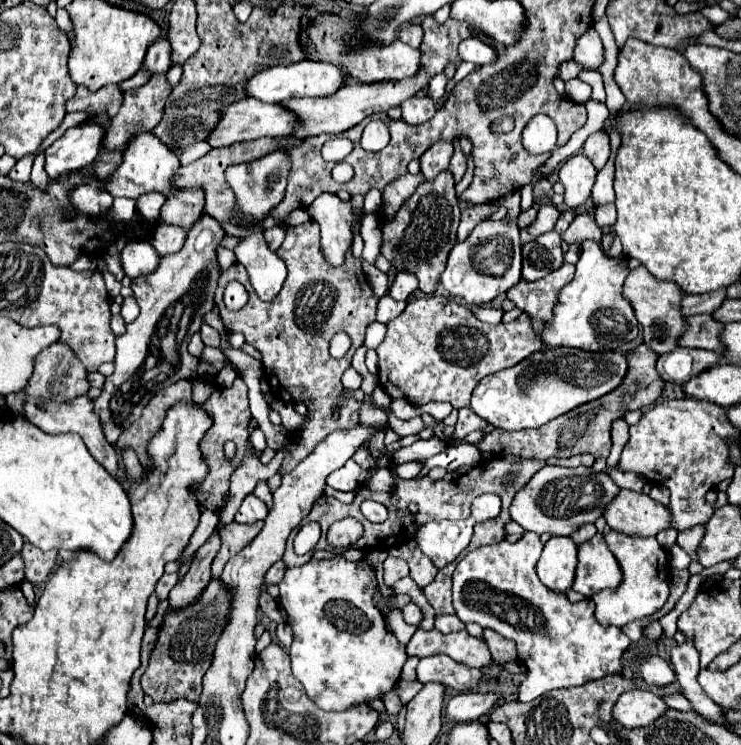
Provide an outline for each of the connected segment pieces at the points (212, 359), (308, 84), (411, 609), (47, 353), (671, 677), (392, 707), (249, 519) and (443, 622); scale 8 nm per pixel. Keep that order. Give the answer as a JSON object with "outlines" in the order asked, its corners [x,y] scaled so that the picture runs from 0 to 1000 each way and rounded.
{"outlines":[[[[277,466],[274,474],[271,474],[271,482],[277,482],[287,493],[301,493],[304,490],[304,479],[301,479],[296,466]]],[[[412,79],[406,85],[371,87],[358,95],[350,95],[333,109],[333,125],[358,138],[379,138],[379,136],[398,133],[398,130],[444,130],[455,125],[460,114],[468,114],[468,101],[455,87]]],[[[552,809],[552,812],[547,812],[544,815],[544,828],[547,828],[547,834],[549,836],[557,836],[557,839],[565,839],[568,834],[571,834],[571,820],[568,820],[568,815],[563,815],[560,809]]],[[[72,460],[47,482],[47,498],[34,525],[42,533],[85,541],[120,525],[117,498],[90,463]]],[[[876,879],[876,882],[865,885],[860,890],[860,898],[862,898],[862,906],[876,919],[884,919],[884,922],[897,922],[897,919],[906,919],[914,914],[914,906],[908,903],[906,893],[897,885],[892,885],[889,879]]],[[[533,928],[520,930],[520,933],[517,933],[517,944],[520,944],[520,949],[522,949],[522,957],[528,957],[528,960],[536,960],[538,952],[544,949],[544,944],[538,941],[538,936],[536,936]]],[[[336,664],[328,672],[325,686],[317,691],[317,699],[320,702],[341,703],[350,697],[358,697],[358,694],[360,694],[360,678],[350,667]]],[[[590,826],[587,828],[587,844],[598,851],[606,851],[628,844],[628,839],[614,826]]]]}

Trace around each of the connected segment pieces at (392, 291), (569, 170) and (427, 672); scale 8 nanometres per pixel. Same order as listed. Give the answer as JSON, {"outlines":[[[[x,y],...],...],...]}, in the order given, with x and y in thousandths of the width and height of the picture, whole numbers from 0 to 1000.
{"outlines":[[[[536,366],[528,385],[525,385],[525,396],[536,404],[547,404],[557,391],[563,391],[563,372],[557,372],[555,366]]],[[[779,205],[768,211],[757,227],[754,227],[754,243],[762,251],[762,275],[771,283],[779,283],[781,278],[789,275],[792,264],[798,264],[798,251],[803,246],[803,224],[800,219],[787,208]]],[[[603,879],[568,883],[561,897],[561,905],[568,917],[590,914],[590,917],[611,922],[617,928],[630,928],[630,925],[644,922],[646,911],[649,911],[646,898],[628,895]]]]}

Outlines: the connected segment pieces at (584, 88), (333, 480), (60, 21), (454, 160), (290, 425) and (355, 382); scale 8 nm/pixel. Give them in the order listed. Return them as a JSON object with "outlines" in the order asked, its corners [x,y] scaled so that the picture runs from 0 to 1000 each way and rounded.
{"outlines":[[[[771,106],[762,111],[762,125],[773,136],[792,136],[798,130],[798,117],[781,106]]],[[[471,616],[460,630],[441,640],[441,651],[455,659],[476,659],[493,648],[493,630],[487,630],[476,616]]],[[[77,12],[74,28],[77,28],[77,34],[80,34],[80,36],[82,36],[82,39],[85,39],[85,42],[93,47],[93,50],[99,50],[99,31],[96,31],[93,17],[90,17],[88,12]]],[[[614,187],[611,191],[613,197],[613,207],[609,212],[606,228],[611,234],[614,246],[618,246],[623,238],[626,236],[630,220],[629,220],[629,212],[625,208],[625,204],[622,203],[621,189],[618,187]]],[[[363,538],[366,549],[374,549],[379,562],[382,562],[382,573],[390,579],[404,579],[409,573],[409,568],[414,565],[414,557],[404,557],[393,541],[382,541],[382,538]]],[[[468,495],[463,503],[463,519],[466,522],[484,522],[487,517],[487,503],[479,495]]]]}

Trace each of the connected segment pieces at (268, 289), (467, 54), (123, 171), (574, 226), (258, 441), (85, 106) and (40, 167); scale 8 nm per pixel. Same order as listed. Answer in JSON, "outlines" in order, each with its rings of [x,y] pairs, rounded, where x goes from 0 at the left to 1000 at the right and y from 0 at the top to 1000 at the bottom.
{"outlines":[[[[355,313],[328,318],[317,334],[320,350],[333,358],[339,380],[352,404],[368,404],[387,372],[385,353],[360,332]]],[[[628,52],[619,60],[619,74],[622,74],[625,82],[636,82],[636,85],[644,85],[644,87],[671,82],[671,66],[649,58],[646,52]]],[[[201,176],[198,179],[188,179],[174,192],[174,197],[171,197],[171,203],[166,208],[163,224],[144,240],[144,256],[152,259],[152,264],[177,264],[177,267],[188,267],[190,262],[204,259],[204,256],[228,262],[236,254],[233,238],[236,238],[242,224],[244,224],[242,211],[228,197],[223,197]]],[[[781,286],[773,297],[771,297],[771,302],[768,302],[768,307],[757,315],[765,326],[784,326],[784,323],[789,323],[789,321],[803,321],[803,323],[808,323],[811,326],[811,307],[803,302],[803,294],[798,291],[792,291],[792,286]]],[[[345,574],[340,580],[340,583],[337,584],[337,592],[347,605],[347,611],[344,611],[344,612],[350,613],[351,609],[360,600],[358,585],[350,574]]],[[[142,114],[134,122],[120,122],[115,117],[104,117],[99,133],[90,136],[90,149],[123,149],[126,165],[147,170],[150,157],[158,152],[163,141],[166,122],[158,114]]],[[[53,203],[47,208],[47,216],[45,216],[45,230],[42,230],[42,246],[50,248],[55,256],[63,254],[63,243],[66,238],[61,238],[61,203]]]]}

